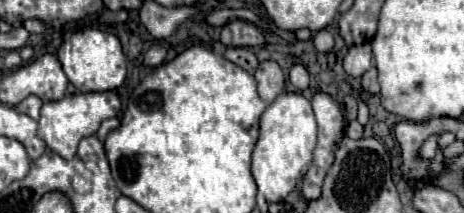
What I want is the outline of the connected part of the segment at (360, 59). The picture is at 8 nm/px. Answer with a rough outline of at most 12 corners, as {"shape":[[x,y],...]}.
{"shape":[[371,44],[351,46],[343,70],[361,78],[373,60]]}

